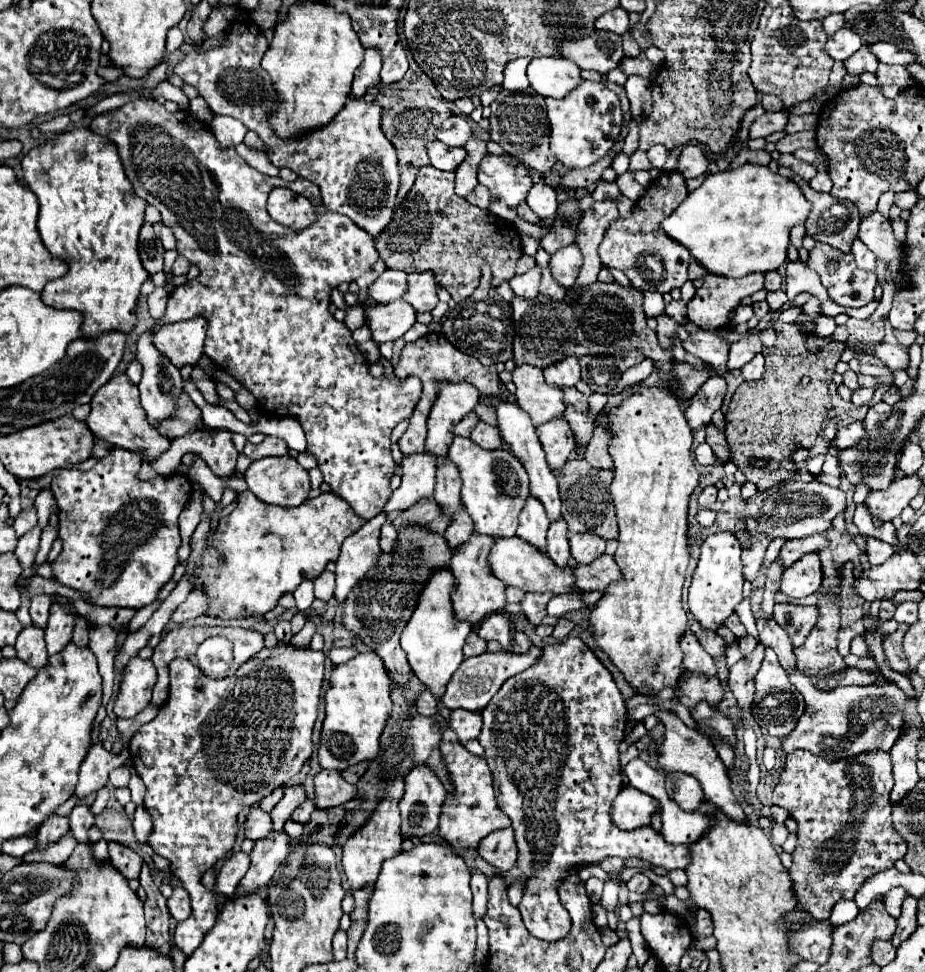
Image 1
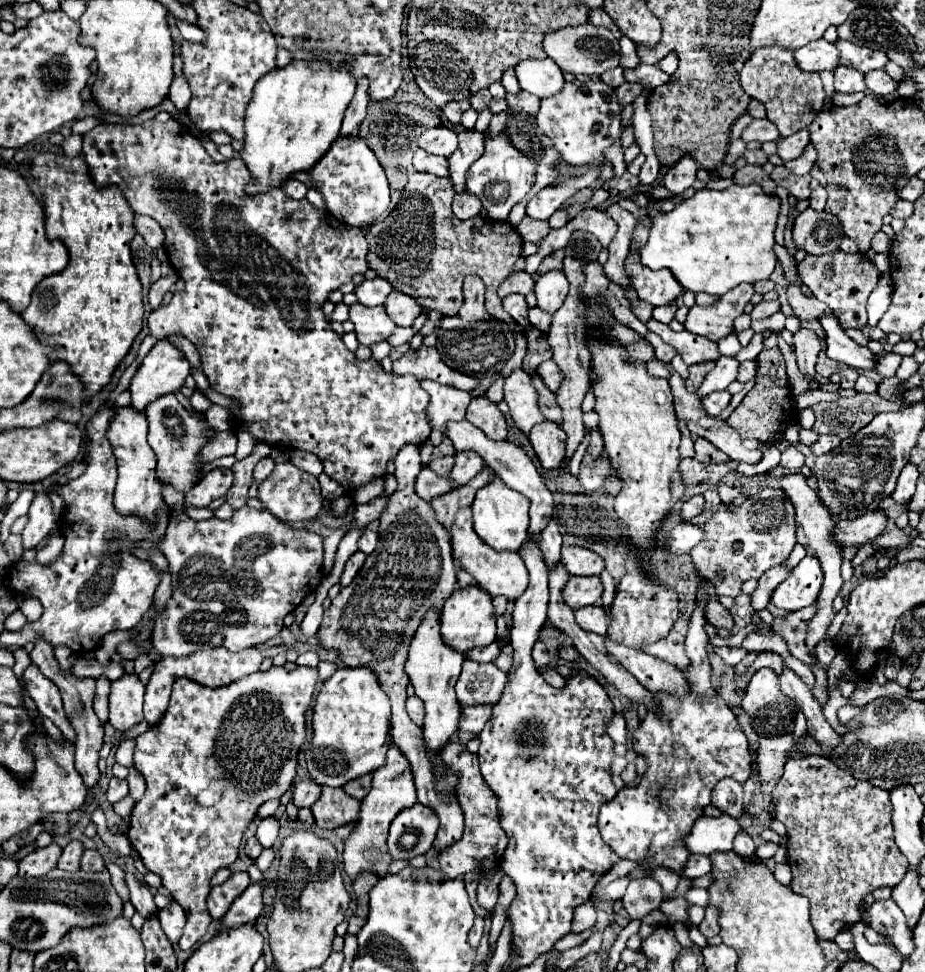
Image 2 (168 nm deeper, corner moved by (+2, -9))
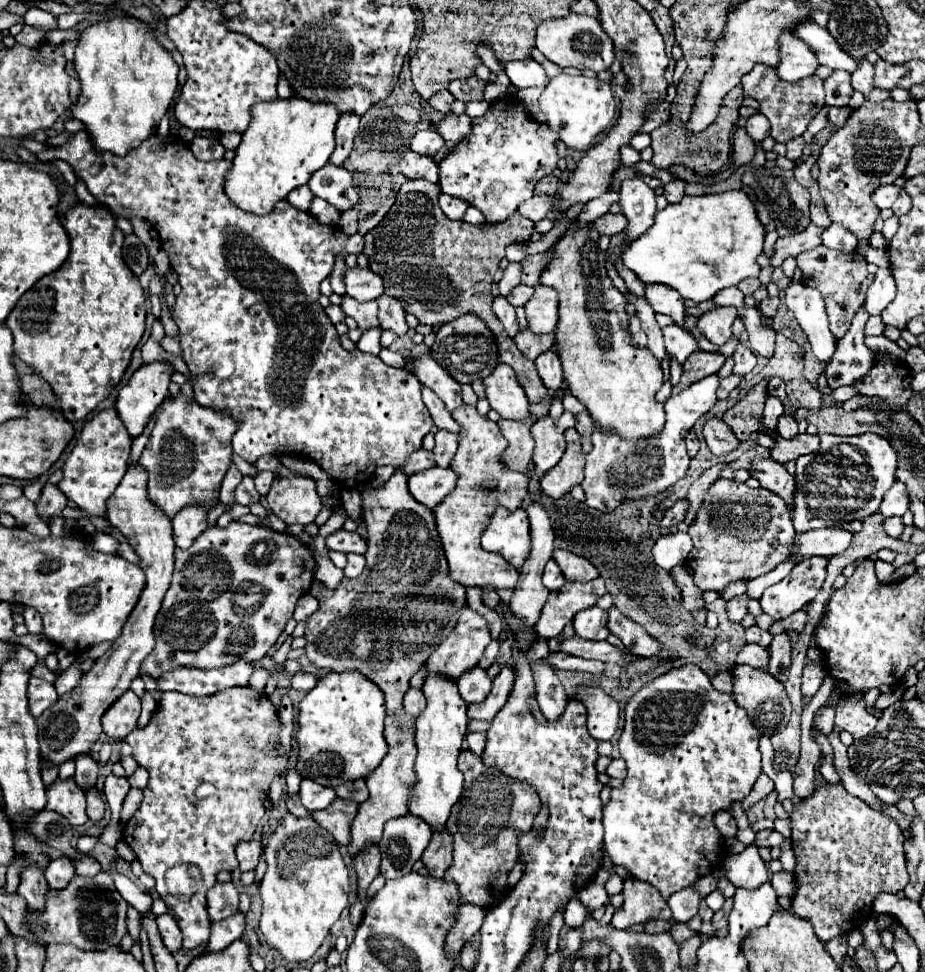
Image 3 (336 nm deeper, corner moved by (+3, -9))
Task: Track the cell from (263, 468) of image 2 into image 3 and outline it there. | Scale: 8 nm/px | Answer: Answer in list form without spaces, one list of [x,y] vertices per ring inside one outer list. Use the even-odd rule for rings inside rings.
[[[259,472],[259,474],[255,476],[255,486],[257,486],[257,492],[265,496],[265,494],[269,492],[271,482],[273,482],[273,472]]]

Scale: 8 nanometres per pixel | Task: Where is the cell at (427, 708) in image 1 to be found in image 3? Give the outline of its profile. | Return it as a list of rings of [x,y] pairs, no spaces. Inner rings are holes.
[[[409,688],[407,694],[405,694],[405,704],[403,704],[405,712],[409,712],[411,716],[417,718],[425,710],[425,706],[427,706],[427,702],[425,702],[423,692],[417,690],[417,688]]]

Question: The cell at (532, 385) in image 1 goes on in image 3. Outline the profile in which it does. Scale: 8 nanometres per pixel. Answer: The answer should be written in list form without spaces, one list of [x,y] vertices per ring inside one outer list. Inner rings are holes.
[[[499,364],[493,370],[493,374],[483,380],[487,390],[487,400],[491,408],[501,414],[501,418],[527,420],[531,418],[529,400],[515,376],[517,374],[509,364]]]

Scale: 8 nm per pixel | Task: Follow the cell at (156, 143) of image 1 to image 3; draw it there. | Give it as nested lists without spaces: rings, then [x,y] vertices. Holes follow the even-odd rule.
[[[79,130],[77,134],[73,134],[73,138],[59,146],[57,150],[49,150],[49,152],[41,152],[37,154],[41,162],[49,162],[55,158],[61,158],[65,162],[69,162],[75,170],[75,174],[87,184],[89,192],[101,202],[105,204],[115,216],[123,216],[123,218],[143,218],[147,220],[159,234],[161,240],[161,248],[169,254],[169,262],[171,268],[177,272],[179,276],[179,284],[181,284],[181,294],[175,300],[175,306],[169,310],[171,318],[175,320],[175,324],[179,326],[181,332],[181,350],[183,350],[183,360],[187,362],[191,374],[193,374],[193,390],[195,390],[195,400],[205,406],[211,408],[215,412],[227,414],[237,422],[237,432],[233,436],[233,452],[239,454],[241,458],[245,458],[249,464],[255,464],[261,456],[283,456],[283,454],[299,454],[299,456],[307,456],[311,460],[315,460],[337,484],[347,484],[349,488],[357,488],[363,486],[365,482],[369,482],[375,474],[377,466],[395,466],[401,468],[405,464],[405,460],[421,450],[421,440],[425,438],[425,434],[429,434],[431,426],[433,426],[433,418],[427,410],[427,406],[421,400],[421,382],[417,380],[415,374],[411,374],[405,368],[391,368],[387,364],[381,362],[379,356],[373,354],[365,354],[361,350],[353,350],[347,352],[341,342],[339,342],[339,334],[333,326],[333,322],[327,318],[327,314],[323,312],[321,304],[319,304],[319,284],[329,278],[335,258],[337,254],[341,256],[349,256],[355,254],[359,256],[363,250],[363,236],[361,234],[345,234],[341,228],[337,226],[327,226],[317,222],[309,212],[305,210],[297,210],[295,206],[291,206],[287,200],[279,200],[275,204],[275,208],[271,210],[271,214],[265,216],[257,216],[251,212],[245,212],[241,208],[237,208],[225,194],[223,184],[225,184],[225,174],[231,170],[231,162],[221,158],[217,162],[201,162],[193,156],[191,148],[187,142],[167,142],[161,148],[157,148],[157,134],[151,134],[145,142],[141,142],[137,148],[131,148],[129,154],[125,156],[95,156],[95,142],[89,136],[87,130]]]

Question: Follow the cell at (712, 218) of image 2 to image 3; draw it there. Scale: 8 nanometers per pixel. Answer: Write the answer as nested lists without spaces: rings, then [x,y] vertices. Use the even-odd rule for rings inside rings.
[[[729,190],[721,194],[705,194],[705,196],[683,196],[677,204],[667,204],[665,210],[655,214],[653,226],[623,254],[623,262],[629,270],[633,270],[641,282],[661,282],[675,288],[683,298],[693,302],[711,300],[715,292],[737,286],[745,278],[757,278],[761,266],[757,264],[757,256],[763,252],[765,226],[761,224],[757,210],[751,198],[743,190]]]

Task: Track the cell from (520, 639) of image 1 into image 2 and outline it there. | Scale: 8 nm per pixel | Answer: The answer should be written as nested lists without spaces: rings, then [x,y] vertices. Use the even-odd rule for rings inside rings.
[[[502,644],[502,652],[500,652],[500,656],[494,660],[494,664],[496,664],[500,670],[504,670],[504,672],[510,670],[510,666],[512,666],[512,646],[510,646],[510,644]]]

